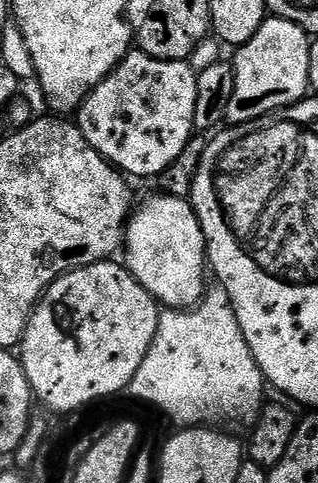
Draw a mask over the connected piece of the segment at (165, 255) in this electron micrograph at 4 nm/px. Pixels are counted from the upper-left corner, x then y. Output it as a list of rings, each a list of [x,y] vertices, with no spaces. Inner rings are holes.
[[[150,195],[133,208],[124,232],[125,266],[166,309],[196,307],[204,294],[202,278],[208,275],[206,242],[189,198]]]

